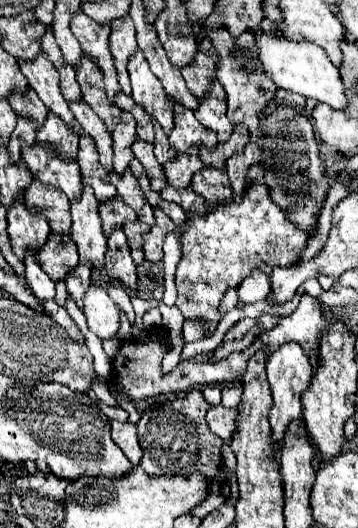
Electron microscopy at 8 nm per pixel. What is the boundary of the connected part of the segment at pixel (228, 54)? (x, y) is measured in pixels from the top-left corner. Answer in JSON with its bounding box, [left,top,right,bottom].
[210,29,276,143]

